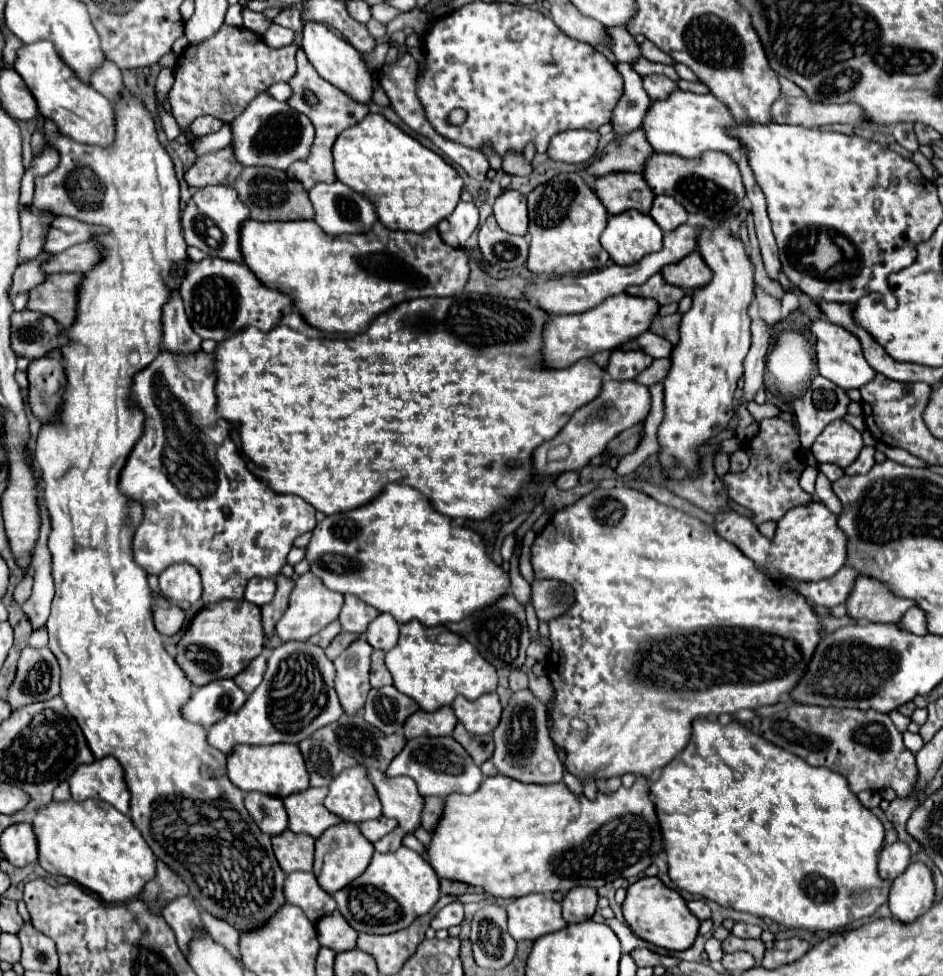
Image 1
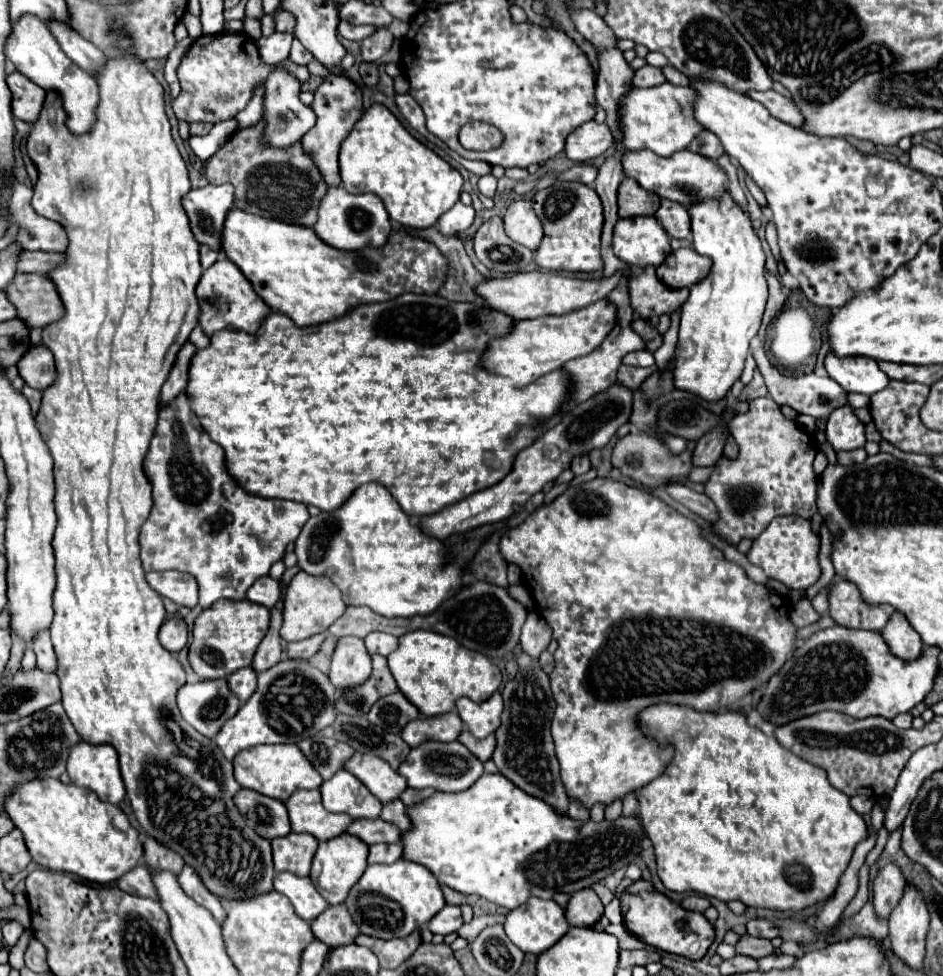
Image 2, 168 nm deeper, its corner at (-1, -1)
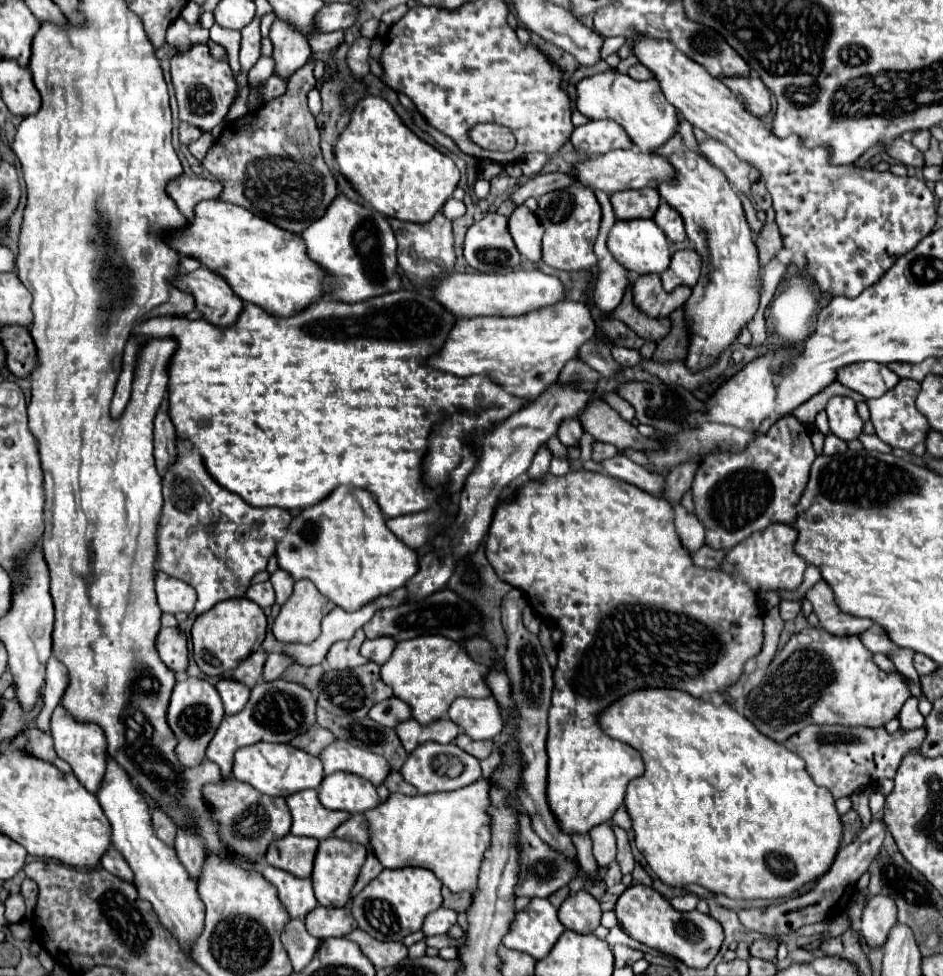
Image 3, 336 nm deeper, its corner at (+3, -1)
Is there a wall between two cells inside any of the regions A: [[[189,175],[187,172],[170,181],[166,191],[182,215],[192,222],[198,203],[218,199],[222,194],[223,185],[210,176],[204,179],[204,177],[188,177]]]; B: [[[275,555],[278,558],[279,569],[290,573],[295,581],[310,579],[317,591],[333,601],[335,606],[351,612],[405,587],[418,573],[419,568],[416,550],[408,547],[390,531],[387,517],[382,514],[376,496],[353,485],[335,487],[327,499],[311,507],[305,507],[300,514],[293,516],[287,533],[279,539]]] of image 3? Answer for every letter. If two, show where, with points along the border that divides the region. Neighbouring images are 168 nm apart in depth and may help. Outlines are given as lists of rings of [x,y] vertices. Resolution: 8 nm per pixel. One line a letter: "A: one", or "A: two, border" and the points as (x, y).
A: one
B: one

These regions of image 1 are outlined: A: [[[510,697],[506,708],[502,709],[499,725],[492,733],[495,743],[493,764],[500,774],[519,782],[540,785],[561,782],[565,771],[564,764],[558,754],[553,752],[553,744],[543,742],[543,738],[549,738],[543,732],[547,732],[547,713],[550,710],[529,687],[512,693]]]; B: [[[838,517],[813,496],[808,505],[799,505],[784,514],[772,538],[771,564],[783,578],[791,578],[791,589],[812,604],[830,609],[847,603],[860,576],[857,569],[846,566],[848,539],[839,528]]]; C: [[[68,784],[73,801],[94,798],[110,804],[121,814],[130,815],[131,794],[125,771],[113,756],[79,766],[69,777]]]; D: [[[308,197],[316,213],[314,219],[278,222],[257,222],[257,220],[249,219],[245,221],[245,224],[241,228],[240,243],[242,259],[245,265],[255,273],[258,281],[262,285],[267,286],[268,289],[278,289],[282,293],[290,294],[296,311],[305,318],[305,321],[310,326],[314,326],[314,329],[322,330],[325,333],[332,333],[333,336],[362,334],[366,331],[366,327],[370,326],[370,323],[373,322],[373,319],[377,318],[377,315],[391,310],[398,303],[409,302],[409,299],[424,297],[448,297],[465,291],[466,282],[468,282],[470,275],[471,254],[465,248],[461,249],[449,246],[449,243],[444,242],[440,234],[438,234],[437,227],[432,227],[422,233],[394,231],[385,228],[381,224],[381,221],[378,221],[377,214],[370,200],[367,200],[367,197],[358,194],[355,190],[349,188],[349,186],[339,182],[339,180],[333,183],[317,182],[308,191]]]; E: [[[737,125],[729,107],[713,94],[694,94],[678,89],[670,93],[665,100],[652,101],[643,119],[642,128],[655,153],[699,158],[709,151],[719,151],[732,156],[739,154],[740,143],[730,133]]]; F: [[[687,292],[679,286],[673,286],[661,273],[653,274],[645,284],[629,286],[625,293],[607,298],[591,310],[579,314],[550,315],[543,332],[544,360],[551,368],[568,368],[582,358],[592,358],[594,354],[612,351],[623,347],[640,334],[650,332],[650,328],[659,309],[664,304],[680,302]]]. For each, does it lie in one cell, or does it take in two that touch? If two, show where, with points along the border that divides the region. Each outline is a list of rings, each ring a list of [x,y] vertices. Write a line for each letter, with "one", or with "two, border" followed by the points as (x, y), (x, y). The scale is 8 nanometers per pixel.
A: one
B: two, border (845, 565), (829, 577), (823, 577), (816, 581), (794, 580), (792, 582)
C: one
D: two, border (314, 218), (331, 235), (361, 233), (368, 230), (377, 221)
E: one
F: two, border (625, 293), (652, 297), (661, 305)

